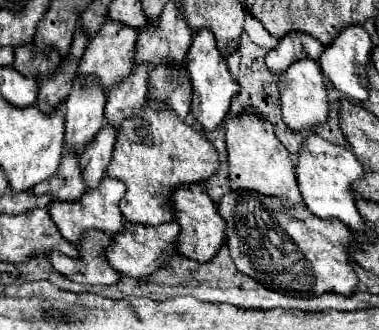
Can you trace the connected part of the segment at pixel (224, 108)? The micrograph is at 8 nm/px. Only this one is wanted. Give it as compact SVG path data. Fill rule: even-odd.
M205 28L195 32L191 48L187 52L185 68L191 76L193 84L193 102L191 102L191 114L193 118L203 126L203 130L215 130L227 116L231 98L239 92L239 82L231 76L227 68L227 58L219 52L215 44L215 36Z

